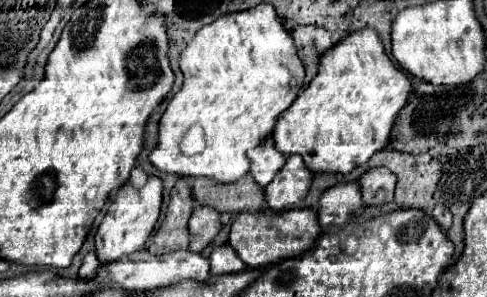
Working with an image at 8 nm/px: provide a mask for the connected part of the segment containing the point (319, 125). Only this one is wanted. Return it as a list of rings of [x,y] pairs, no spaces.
[[[370,28],[352,32],[344,36],[338,44],[334,44],[330,50],[326,50],[324,58],[320,60],[316,78],[308,84],[306,90],[300,92],[300,96],[292,102],[292,106],[278,118],[272,132],[276,148],[286,156],[300,154],[312,172],[348,174],[356,166],[368,162],[378,150],[386,148],[396,114],[408,102],[410,90],[412,90],[410,78],[400,68],[396,68],[394,62],[388,58],[378,32]]]

